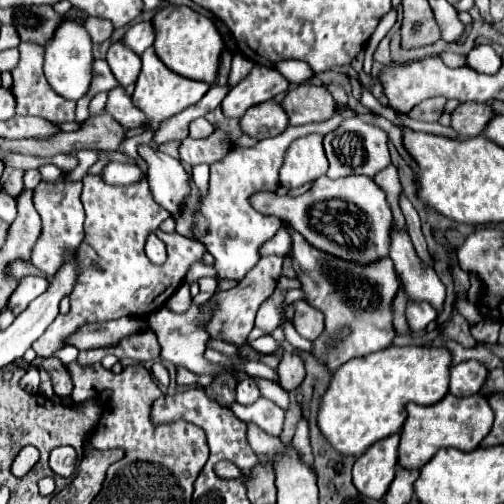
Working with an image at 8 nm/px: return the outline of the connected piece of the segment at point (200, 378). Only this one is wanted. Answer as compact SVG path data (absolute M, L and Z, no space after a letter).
M175 365L177 372L177 382L179 385L193 385L199 387L205 387L214 382L214 377L208 375L199 375L190 372L188 369Z

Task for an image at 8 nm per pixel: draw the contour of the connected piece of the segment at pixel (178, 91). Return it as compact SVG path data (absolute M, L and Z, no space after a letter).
M148 48L148 50L142 54L142 72L140 72L140 76L138 76L138 80L136 80L136 88L134 88L134 94L132 94L134 106L140 108L140 110L146 114L146 124L128 130L125 139L138 136L138 134L142 134L142 132L154 132L154 130L158 130L158 126L160 126L164 120L168 120L168 118L180 114L180 112L186 110L188 106L196 104L196 102L208 92L208 88L210 88L210 86L208 86L206 82L190 80L190 78L184 78L184 76L180 76L180 74L168 70L168 68L160 62L160 58L156 56L154 48Z

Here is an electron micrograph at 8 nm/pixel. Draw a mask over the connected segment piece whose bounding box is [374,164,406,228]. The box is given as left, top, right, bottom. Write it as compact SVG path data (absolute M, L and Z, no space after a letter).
M390 164L386 166L384 170L380 170L376 176L374 176L374 182L386 192L386 198L388 198L388 204L390 204L390 210L394 214L394 222L400 226L400 228L406 228L406 222L404 222L404 216L402 216L402 210L400 210L400 182L398 182L398 172L396 168Z

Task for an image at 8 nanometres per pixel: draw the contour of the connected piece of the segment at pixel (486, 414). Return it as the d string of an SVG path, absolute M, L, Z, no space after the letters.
M446 394L440 402L432 406L418 406L414 402L406 404L406 422L400 432L398 446L398 466L402 468L422 468L440 448L456 448L462 452L472 452L478 448L480 440L490 432L494 422L494 412L482 394L454 396Z

